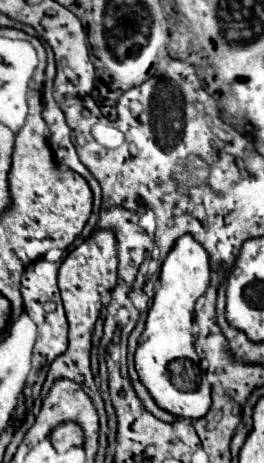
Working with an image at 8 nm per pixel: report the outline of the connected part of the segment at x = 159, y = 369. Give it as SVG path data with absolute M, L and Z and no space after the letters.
M194 236L176 240L166 260L162 262L160 286L148 310L146 328L138 340L136 372L140 382L148 388L154 402L180 418L204 418L210 410L210 384L202 376L200 358L194 350L192 314L194 302L206 292L210 284L210 256Z

